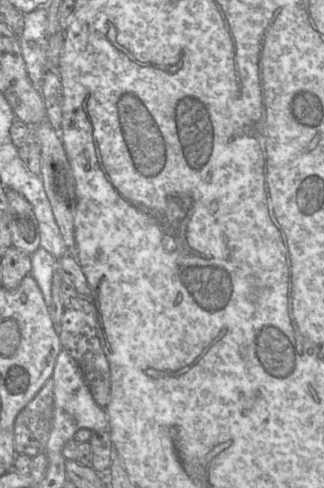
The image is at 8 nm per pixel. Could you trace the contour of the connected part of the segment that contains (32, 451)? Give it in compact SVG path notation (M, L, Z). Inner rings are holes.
M48 379L14 422L14 449L34 457L45 452L53 418L53 380Z

